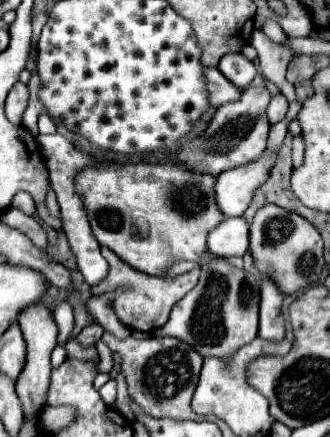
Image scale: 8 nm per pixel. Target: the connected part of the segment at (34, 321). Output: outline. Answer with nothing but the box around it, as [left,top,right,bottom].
[16,303,56,419]

